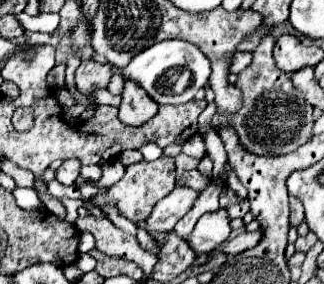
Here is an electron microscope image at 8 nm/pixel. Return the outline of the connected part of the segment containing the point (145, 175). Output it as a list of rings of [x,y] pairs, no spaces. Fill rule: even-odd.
[[[159,157],[155,161],[139,161],[133,163],[129,167],[125,167],[125,175],[121,181],[117,181],[115,185],[111,185],[105,193],[97,193],[93,197],[93,203],[97,205],[105,205],[111,203],[119,209],[119,213],[123,217],[127,217],[133,223],[139,221],[147,221],[153,207],[171,193],[171,189],[175,187],[175,165],[174,159],[170,157]]]

